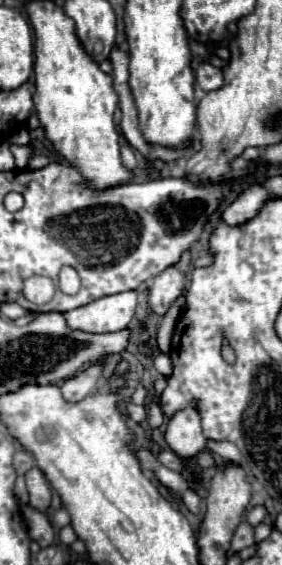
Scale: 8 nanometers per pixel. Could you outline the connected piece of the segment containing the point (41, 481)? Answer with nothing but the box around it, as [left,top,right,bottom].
[25,467,51,513]

